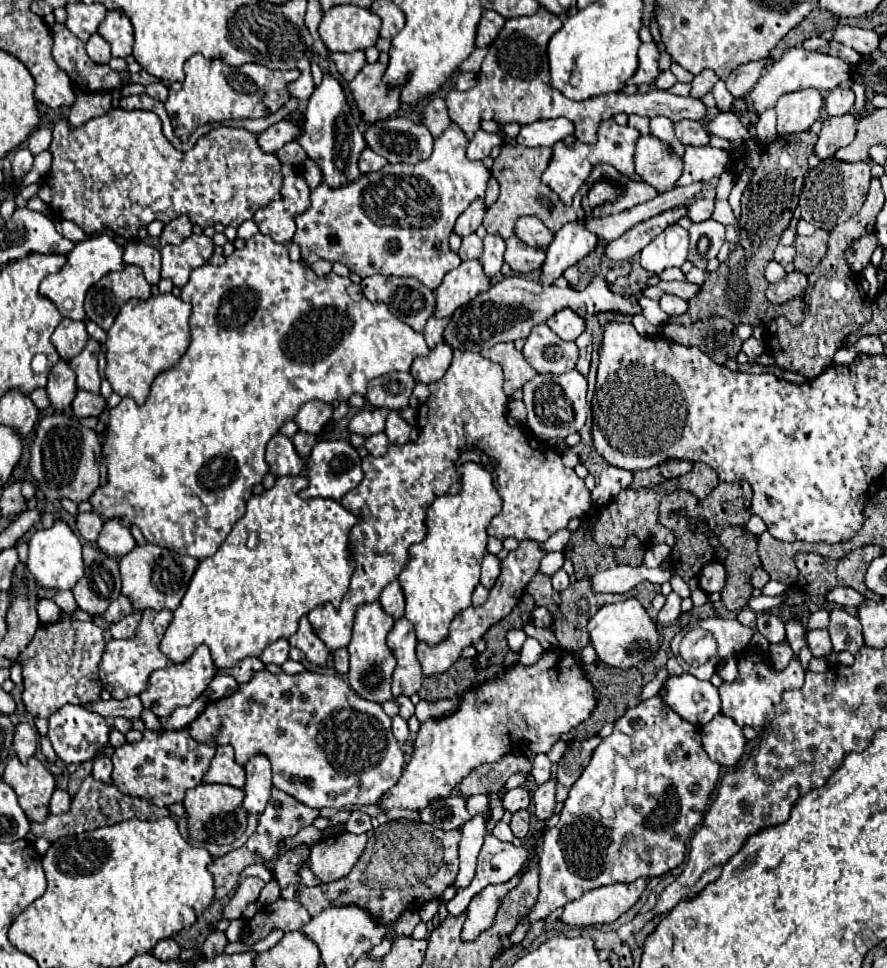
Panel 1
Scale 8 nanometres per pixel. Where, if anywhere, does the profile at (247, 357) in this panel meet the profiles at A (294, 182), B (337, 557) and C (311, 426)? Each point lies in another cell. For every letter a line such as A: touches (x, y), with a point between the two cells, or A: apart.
A: touches (272, 238)
B: touches (230, 531)
C: touches (308, 403)

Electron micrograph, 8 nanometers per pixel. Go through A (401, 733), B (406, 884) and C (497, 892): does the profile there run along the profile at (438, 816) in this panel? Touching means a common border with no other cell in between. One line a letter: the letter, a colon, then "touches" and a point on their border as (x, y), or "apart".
A: apart
B: touches (438, 828)
C: apart

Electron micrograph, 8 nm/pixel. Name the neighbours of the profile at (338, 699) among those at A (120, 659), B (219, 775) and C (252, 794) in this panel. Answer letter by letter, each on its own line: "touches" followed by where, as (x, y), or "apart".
A: apart
B: touches (234, 753)
C: touches (268, 760)

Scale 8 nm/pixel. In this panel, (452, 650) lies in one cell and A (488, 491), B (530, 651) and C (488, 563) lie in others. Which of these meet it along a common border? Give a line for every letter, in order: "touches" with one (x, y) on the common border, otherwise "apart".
A: touches (447, 630)
B: apart
C: touches (497, 576)

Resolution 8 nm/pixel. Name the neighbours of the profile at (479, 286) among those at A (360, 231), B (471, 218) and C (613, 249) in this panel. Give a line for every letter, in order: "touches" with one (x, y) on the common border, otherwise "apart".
A: touches (445, 274)
B: apart
C: apart

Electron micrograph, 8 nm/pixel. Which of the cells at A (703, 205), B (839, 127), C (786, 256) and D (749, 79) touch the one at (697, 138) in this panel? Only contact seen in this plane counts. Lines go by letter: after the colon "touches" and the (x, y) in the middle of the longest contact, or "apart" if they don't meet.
A: apart
B: apart
C: apart
D: apart

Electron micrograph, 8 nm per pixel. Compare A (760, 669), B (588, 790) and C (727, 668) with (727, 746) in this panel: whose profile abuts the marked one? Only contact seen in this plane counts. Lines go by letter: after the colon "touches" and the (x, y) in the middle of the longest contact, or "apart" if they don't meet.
A: touches (731, 718)
B: touches (706, 751)
C: apart

